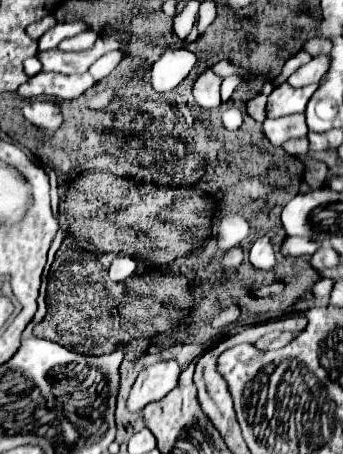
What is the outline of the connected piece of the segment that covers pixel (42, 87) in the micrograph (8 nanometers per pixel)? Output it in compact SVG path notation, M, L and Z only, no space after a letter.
M41 71L33 75L27 83L23 83L17 93L23 99L35 99L41 95L51 95L57 99L75 99L87 91L95 79L89 73L83 75L59 75L59 73L47 73Z

